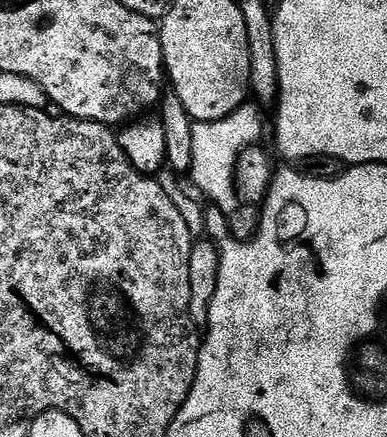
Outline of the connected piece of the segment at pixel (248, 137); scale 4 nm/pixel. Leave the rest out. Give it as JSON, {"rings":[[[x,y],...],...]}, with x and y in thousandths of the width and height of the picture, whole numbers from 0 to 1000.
{"rings":[[[623,252],[605,254],[556,281],[504,286],[496,295],[496,378],[488,407],[501,407],[501,419],[545,455],[550,471],[576,492],[602,494],[605,481],[620,474],[615,444],[605,430],[605,380],[615,352],[649,332],[664,330],[677,309],[677,291],[667,281],[625,281]]]}

